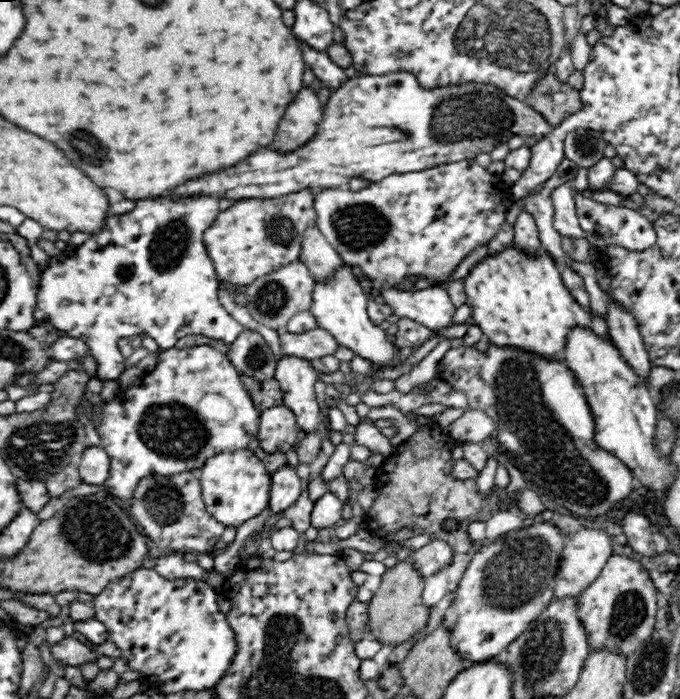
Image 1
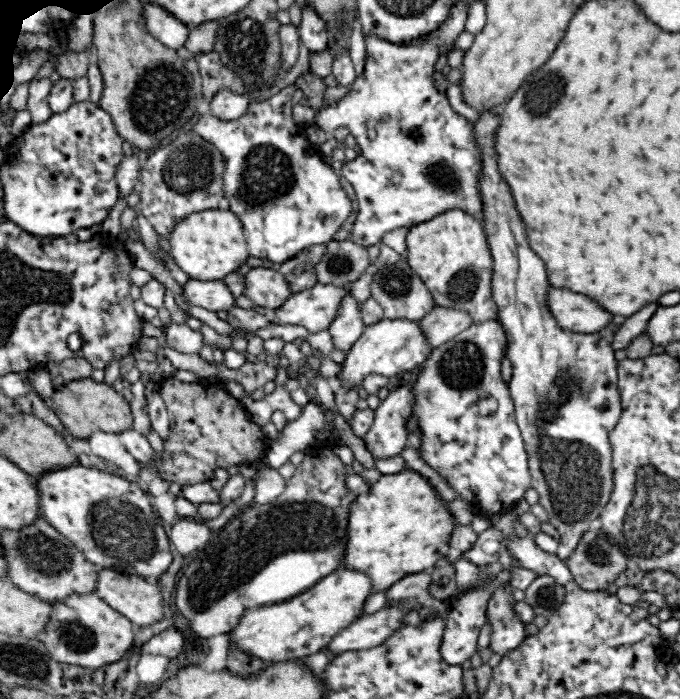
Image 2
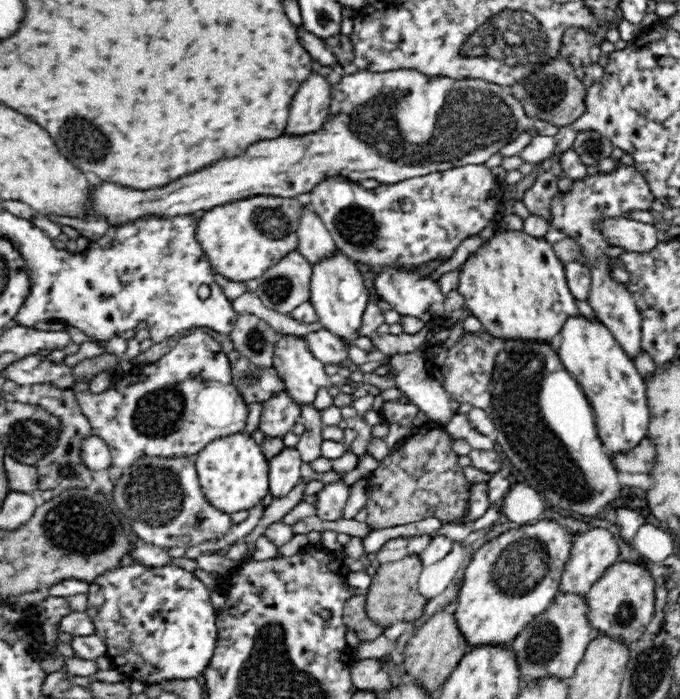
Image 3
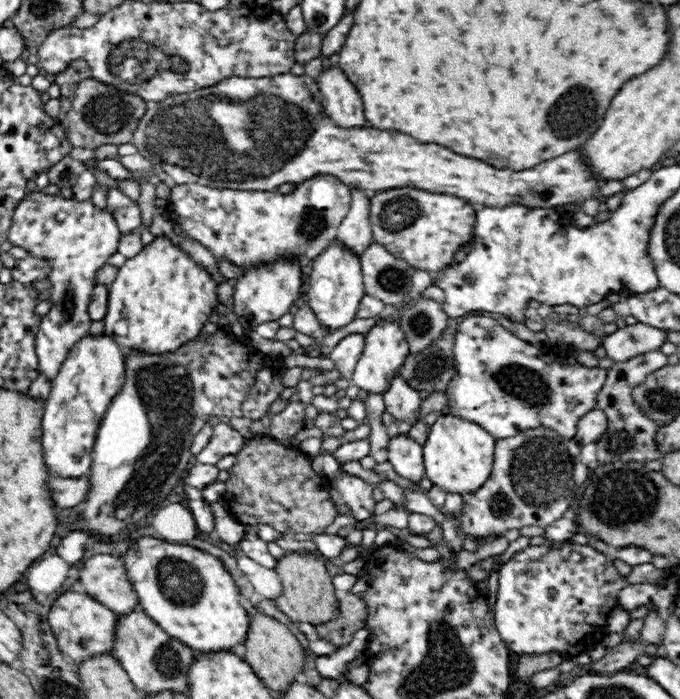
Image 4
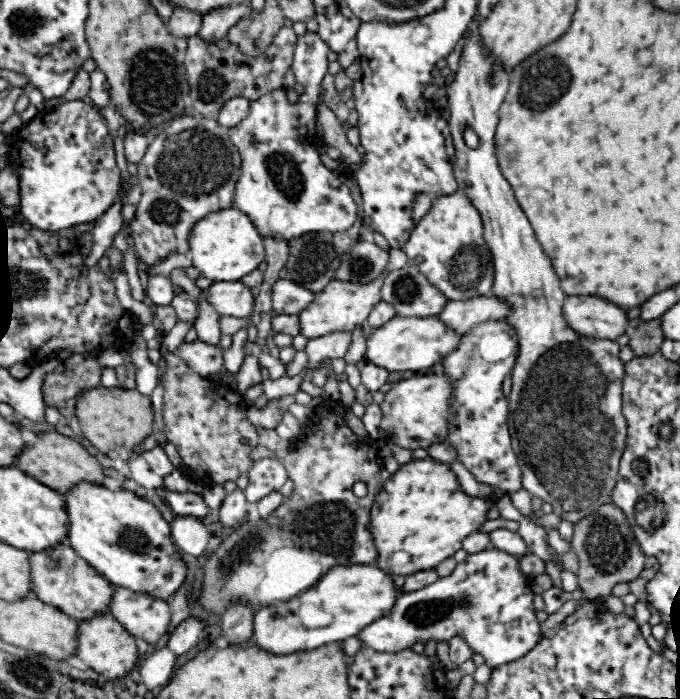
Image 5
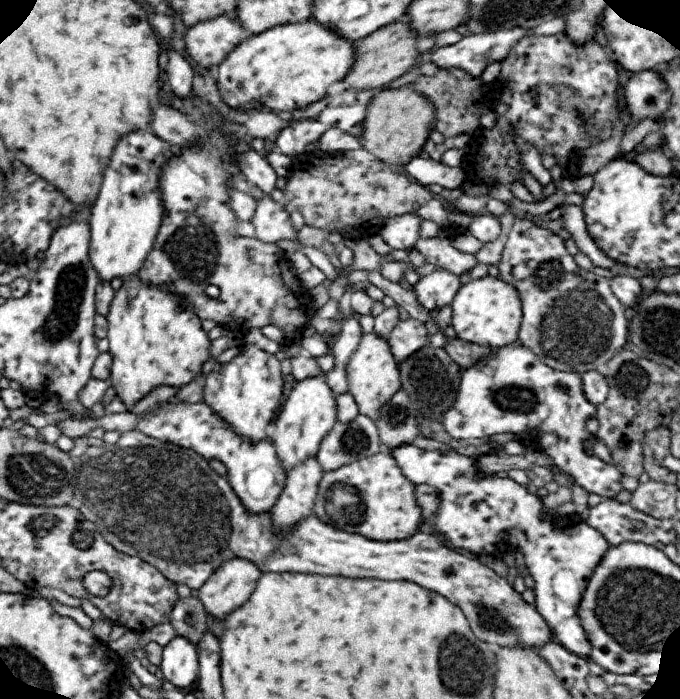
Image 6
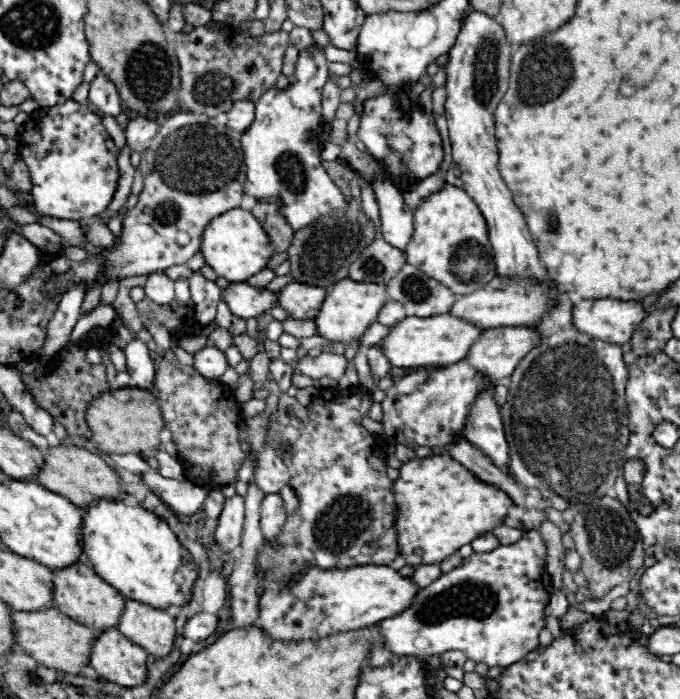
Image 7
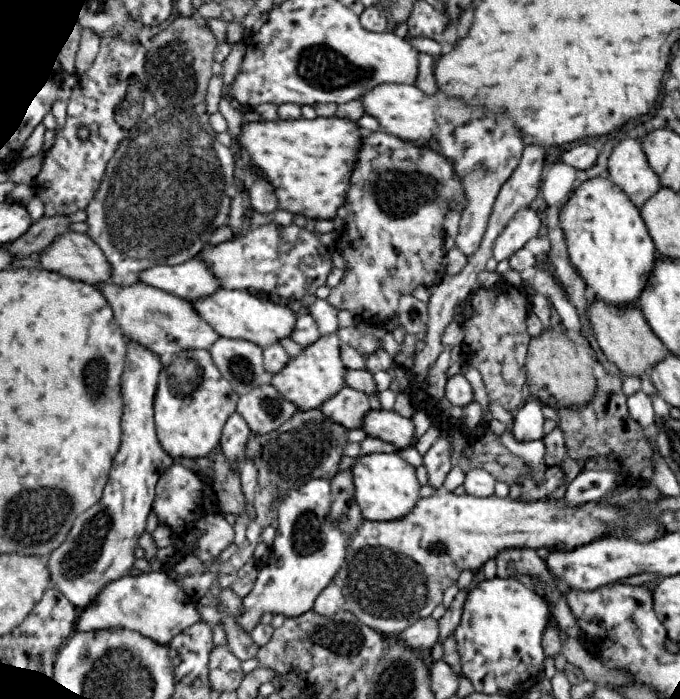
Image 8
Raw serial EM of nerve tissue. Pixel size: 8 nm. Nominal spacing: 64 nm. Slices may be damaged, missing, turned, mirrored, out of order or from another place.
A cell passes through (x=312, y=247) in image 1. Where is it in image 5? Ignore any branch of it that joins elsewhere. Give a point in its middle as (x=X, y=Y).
(x=462, y=315)

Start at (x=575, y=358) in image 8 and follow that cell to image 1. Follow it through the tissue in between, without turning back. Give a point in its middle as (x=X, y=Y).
(x=396, y=612)

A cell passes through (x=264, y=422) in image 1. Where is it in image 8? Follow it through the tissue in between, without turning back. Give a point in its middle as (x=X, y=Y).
(x=346, y=406)

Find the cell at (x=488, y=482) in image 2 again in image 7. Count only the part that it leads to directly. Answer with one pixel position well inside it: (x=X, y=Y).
(x=496, y=354)

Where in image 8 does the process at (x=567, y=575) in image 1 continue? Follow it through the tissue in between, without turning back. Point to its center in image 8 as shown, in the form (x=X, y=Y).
(x=628, y=168)

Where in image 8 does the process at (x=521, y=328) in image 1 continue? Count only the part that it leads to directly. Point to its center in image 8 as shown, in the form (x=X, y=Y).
(x=309, y=163)

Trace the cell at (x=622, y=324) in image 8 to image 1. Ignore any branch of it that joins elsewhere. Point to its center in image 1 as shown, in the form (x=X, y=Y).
(x=432, y=663)

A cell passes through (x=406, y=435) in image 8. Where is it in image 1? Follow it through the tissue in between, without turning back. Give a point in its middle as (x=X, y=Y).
(x=286, y=485)

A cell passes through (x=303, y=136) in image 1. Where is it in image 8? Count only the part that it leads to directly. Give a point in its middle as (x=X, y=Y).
(x=75, y=255)

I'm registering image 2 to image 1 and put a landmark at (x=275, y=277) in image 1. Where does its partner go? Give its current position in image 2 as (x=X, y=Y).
(x=413, y=285)

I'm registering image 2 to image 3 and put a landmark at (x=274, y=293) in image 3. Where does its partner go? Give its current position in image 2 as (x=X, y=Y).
(x=395, y=282)

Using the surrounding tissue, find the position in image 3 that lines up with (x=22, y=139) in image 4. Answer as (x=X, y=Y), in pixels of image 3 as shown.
(x=632, y=105)

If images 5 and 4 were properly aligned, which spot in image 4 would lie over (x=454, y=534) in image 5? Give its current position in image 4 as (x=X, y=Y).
(x=141, y=261)

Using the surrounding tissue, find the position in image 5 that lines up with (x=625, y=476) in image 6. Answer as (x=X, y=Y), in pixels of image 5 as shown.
(x=296, y=41)

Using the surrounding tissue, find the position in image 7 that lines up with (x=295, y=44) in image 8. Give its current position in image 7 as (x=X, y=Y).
(x=511, y=606)

